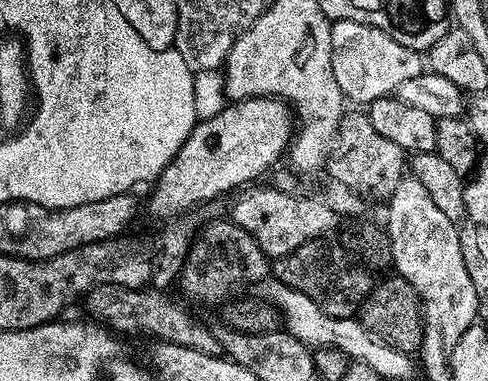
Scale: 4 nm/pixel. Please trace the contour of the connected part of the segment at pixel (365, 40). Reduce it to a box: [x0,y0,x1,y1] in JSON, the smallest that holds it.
[331,21,425,107]

